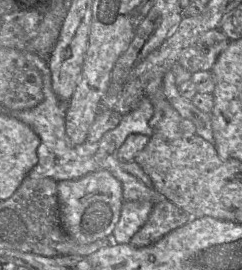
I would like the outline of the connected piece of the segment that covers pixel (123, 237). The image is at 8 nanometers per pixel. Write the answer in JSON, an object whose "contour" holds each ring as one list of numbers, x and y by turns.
{"contour":[[149,201,124,202,113,233,104,239,116,244,129,244,134,234,146,223,153,206]]}

